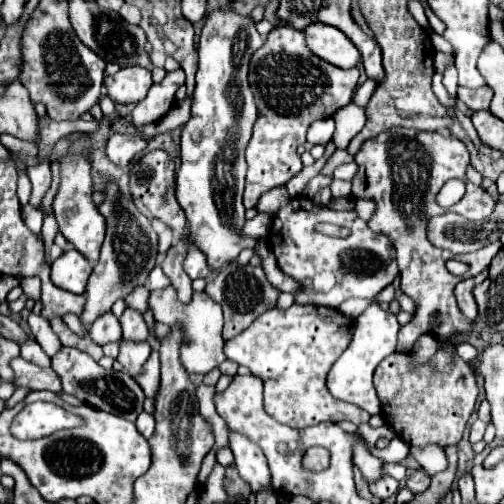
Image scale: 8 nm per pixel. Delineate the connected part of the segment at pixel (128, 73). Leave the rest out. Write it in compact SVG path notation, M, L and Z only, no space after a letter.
M124 67L112 77L104 77L108 95L116 103L138 103L152 87L152 73L144 67Z

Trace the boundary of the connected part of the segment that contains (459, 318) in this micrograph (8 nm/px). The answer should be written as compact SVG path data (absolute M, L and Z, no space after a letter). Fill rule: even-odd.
M396 127L392 131L374 137L372 141L364 141L354 161L358 165L358 171L352 179L354 185L352 195L368 197L376 203L376 213L368 221L368 227L374 233L386 235L392 241L400 267L400 289L416 303L412 321L406 323L398 333L396 351L410 353L418 337L426 333L432 335L440 347L444 347L450 343L450 339L456 333L474 331L474 323L468 321L456 305L454 287L462 279L446 269L450 253L434 247L428 241L428 231L426 231L428 219L444 213L458 213L470 221L482 221L492 215L492 213L480 213L480 209L492 209L494 199L488 195L488 191L470 183L466 177L466 169L470 165L470 155L466 145L452 135ZM452 177L466 181L466 195L454 207L442 209L436 203L436 195L442 189L442 185Z

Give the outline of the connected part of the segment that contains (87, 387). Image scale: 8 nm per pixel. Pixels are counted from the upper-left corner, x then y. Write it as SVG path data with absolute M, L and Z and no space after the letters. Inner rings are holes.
M62 347L60 353L56 353L52 357L52 369L60 375L64 391L78 397L80 401L86 401L86 405L92 405L92 407L108 411L108 413L116 413L128 421L136 421L136 417L144 411L146 395L144 395L142 387L128 373L104 369L90 355L78 351L78 349Z

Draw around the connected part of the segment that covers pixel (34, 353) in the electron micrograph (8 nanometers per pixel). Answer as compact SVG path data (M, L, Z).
M28 337L26 341L20 341L20 351L22 351L20 355L24 359L28 359L28 361L40 365L40 367L48 367L50 365L50 357L42 351L42 347L32 337Z

